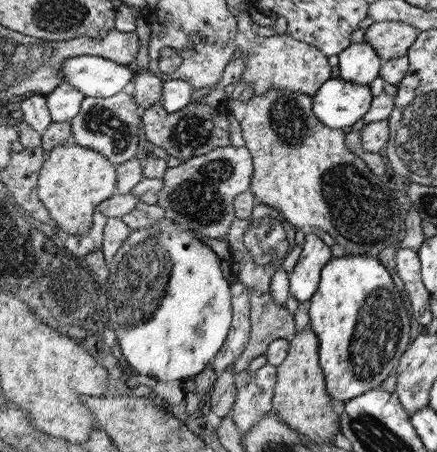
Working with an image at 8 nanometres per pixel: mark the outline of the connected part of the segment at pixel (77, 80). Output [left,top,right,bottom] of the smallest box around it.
[60,55,135,97]

